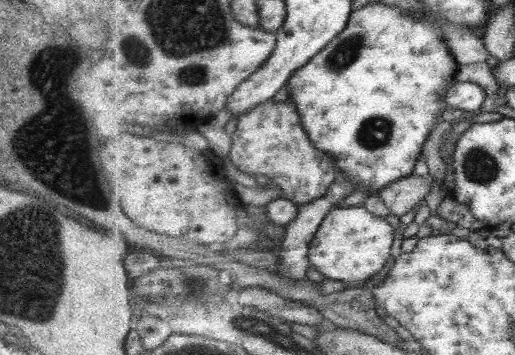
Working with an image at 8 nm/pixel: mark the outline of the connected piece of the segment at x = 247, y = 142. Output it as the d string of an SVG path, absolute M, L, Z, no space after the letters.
M290 98L285 102L270 100L256 106L256 109L250 110L248 113L242 114L242 117L238 118L237 129L232 135L234 145L230 158L237 169L248 173L248 175L266 175L282 187L286 198L300 206L323 198L339 178L340 171L336 165L336 159L328 152L320 150L312 142L311 136L307 133L307 128L304 127L298 104Z

